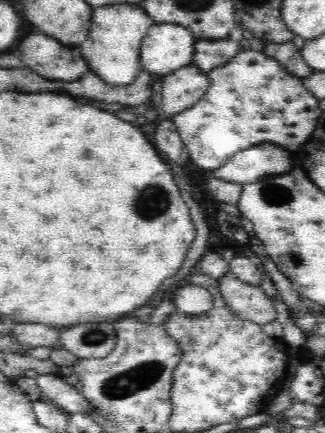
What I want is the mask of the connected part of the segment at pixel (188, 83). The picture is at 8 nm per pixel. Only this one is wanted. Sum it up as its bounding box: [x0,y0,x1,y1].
[160,64,210,117]

